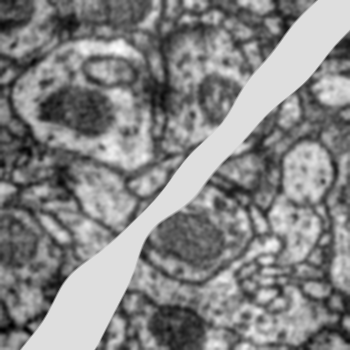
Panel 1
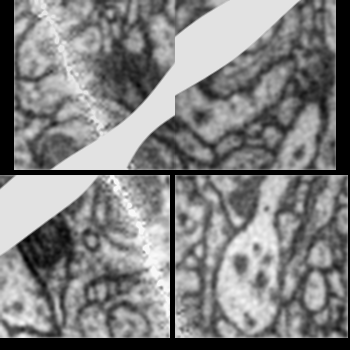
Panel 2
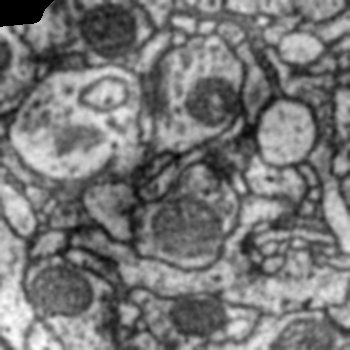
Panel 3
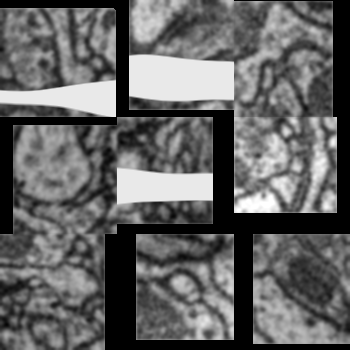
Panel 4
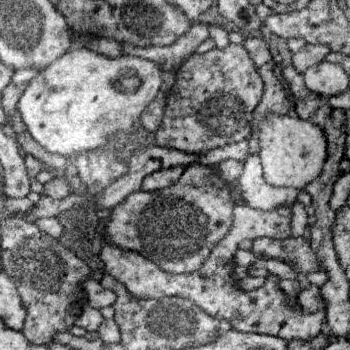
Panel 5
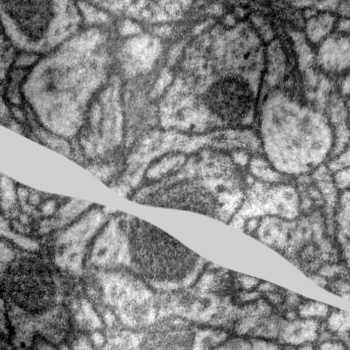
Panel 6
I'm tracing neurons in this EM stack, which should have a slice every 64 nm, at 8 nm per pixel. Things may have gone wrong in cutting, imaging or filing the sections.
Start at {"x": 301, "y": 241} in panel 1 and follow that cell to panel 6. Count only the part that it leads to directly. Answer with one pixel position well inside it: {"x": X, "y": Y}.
{"x": 261, "y": 168}

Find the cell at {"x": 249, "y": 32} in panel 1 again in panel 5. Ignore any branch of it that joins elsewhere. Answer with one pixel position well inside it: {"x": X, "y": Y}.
{"x": 260, "y": 54}

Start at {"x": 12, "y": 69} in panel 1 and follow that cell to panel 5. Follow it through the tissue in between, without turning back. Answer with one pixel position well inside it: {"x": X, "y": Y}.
{"x": 11, "y": 93}

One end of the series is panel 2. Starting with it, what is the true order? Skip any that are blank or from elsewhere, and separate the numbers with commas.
2, 4, 6, 5, 3, 1

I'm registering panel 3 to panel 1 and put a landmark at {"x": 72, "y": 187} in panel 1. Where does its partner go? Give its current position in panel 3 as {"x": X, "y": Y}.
{"x": 99, "y": 219}

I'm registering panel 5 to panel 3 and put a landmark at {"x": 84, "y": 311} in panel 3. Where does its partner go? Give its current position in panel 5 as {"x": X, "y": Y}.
{"x": 56, "y": 287}

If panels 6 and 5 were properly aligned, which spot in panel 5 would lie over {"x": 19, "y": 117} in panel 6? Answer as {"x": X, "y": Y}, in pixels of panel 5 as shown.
{"x": 12, "y": 135}

